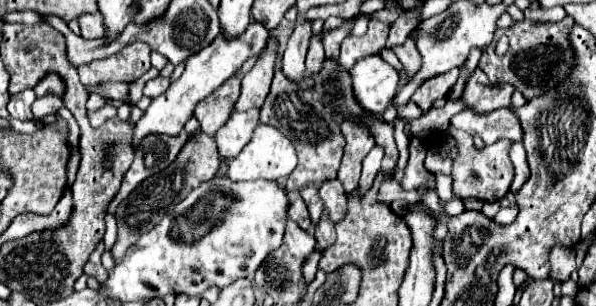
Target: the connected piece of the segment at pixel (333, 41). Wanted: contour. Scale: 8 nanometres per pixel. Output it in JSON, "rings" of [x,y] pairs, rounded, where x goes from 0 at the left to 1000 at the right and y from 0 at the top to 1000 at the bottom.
{"rings":[[[592,75],[576,82],[569,95],[555,95],[555,101],[549,101],[549,114],[539,114],[539,134],[542,134],[549,186],[555,186],[555,193],[569,190],[569,147],[589,108],[589,88],[592,88]]]}

